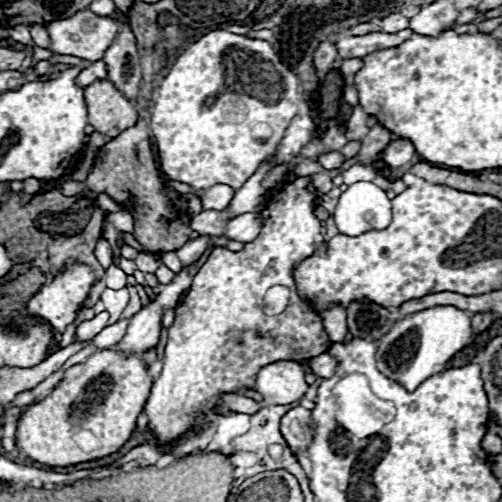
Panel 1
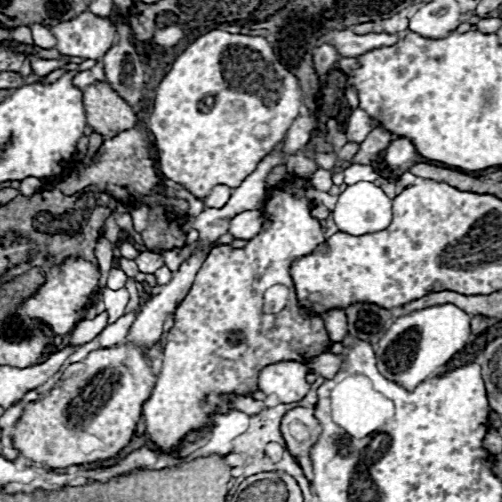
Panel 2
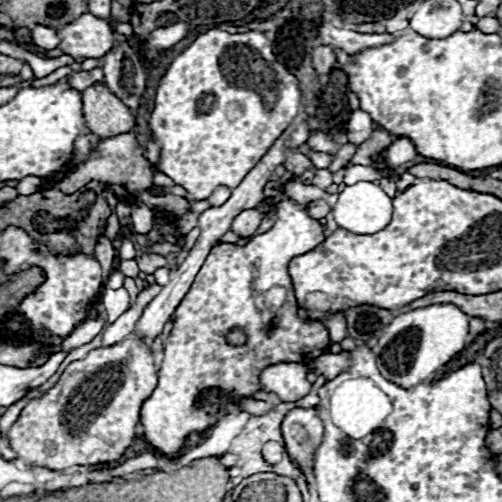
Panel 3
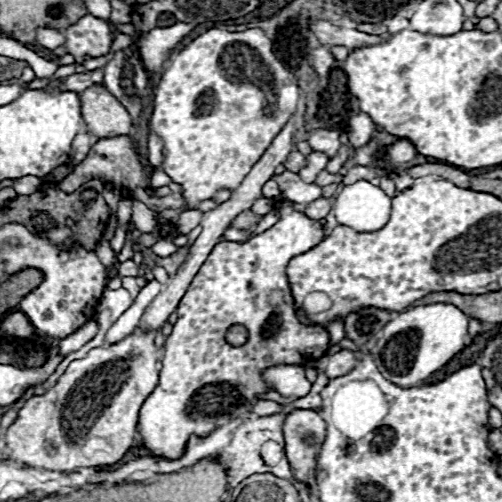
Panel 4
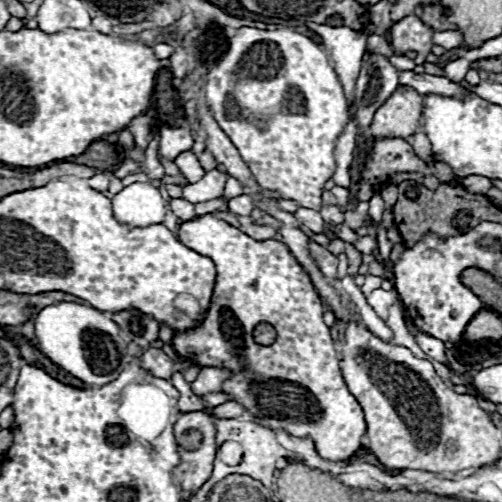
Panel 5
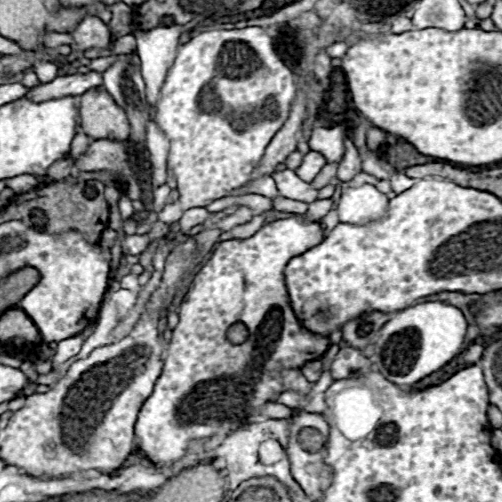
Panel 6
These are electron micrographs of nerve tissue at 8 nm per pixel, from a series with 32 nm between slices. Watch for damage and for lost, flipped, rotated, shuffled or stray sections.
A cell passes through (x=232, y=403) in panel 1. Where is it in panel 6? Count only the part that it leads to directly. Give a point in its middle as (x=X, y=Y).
(x=276, y=411)

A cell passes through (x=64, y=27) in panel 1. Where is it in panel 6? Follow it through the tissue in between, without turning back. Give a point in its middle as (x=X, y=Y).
(x=93, y=33)

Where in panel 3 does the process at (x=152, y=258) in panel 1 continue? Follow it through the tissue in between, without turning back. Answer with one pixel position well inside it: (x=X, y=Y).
(x=149, y=261)

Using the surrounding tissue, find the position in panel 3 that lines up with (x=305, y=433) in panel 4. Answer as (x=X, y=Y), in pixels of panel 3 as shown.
(x=305, y=433)

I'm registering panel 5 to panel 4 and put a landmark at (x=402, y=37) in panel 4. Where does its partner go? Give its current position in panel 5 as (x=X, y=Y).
(x=99, y=37)

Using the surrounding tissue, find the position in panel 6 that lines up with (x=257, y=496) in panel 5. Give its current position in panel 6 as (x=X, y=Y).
(x=244, y=496)

